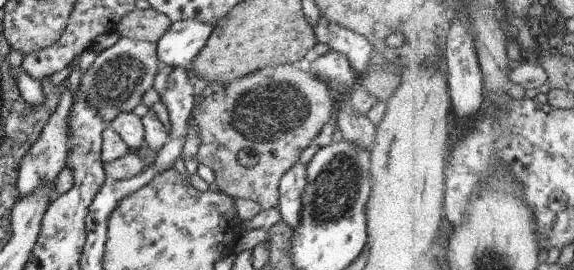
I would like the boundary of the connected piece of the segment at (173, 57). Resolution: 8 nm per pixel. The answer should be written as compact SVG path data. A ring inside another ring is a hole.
M191 18L174 21L156 42L159 65L190 69L192 59L206 44L213 26Z

